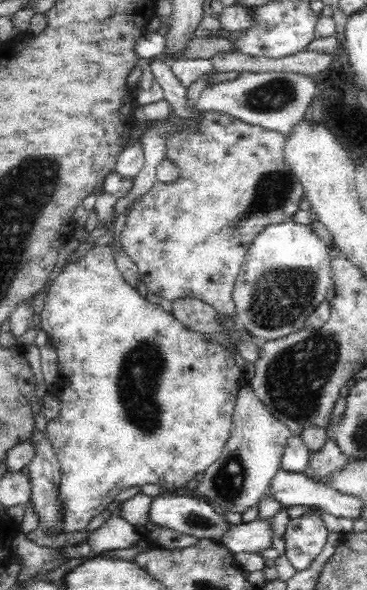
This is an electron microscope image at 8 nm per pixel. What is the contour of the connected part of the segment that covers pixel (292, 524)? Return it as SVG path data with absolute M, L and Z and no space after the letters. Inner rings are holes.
M314 510L290 520L285 525L285 556L295 571L306 569L322 551L328 528L324 518Z

